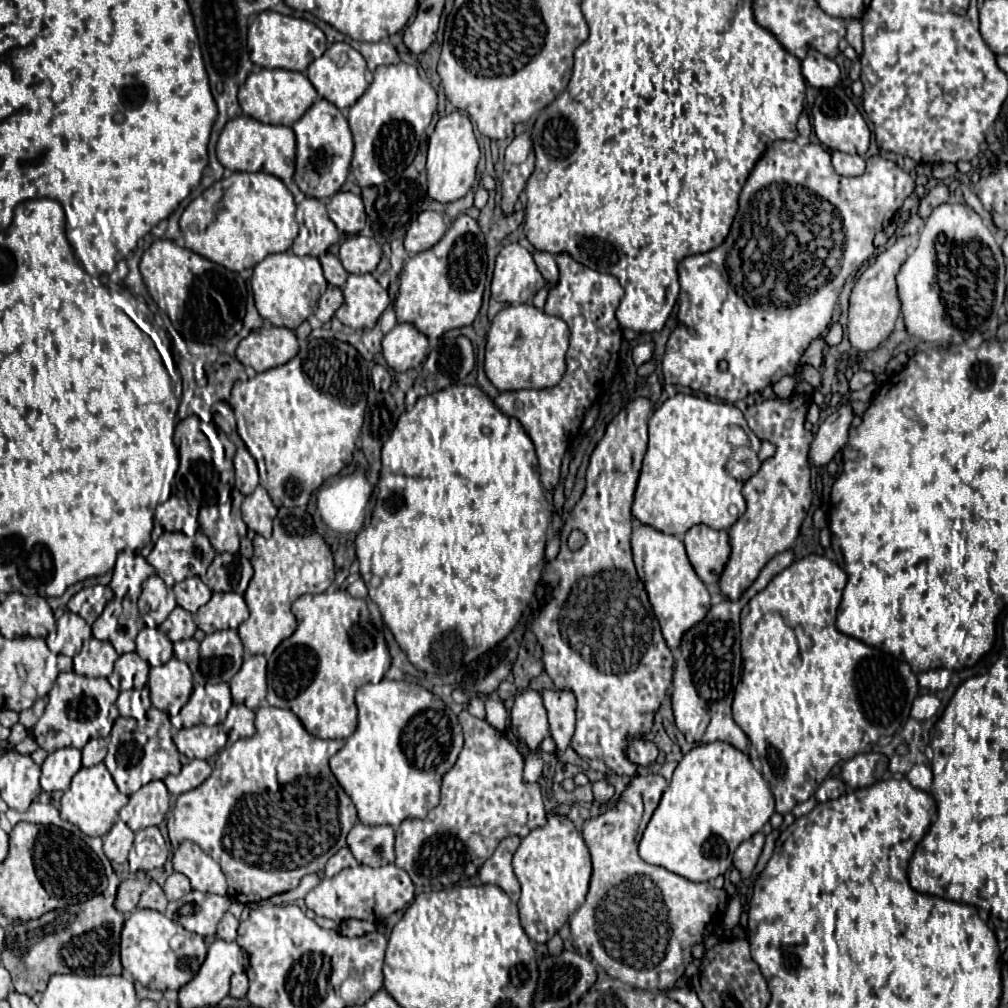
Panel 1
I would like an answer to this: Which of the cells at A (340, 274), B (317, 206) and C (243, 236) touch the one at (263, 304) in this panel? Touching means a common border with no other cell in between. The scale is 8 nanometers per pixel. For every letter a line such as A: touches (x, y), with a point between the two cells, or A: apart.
A: touches (322, 271)
B: touches (303, 255)
C: touches (268, 255)

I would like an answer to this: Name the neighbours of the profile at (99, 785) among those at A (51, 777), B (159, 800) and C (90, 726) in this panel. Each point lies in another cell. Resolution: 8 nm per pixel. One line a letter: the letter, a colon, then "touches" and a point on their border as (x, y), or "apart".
A: touches (71, 779)
B: touches (122, 807)
C: apart

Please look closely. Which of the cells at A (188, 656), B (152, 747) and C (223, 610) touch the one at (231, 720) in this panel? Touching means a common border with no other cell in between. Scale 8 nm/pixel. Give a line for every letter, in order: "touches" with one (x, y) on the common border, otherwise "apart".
A: apart
B: apart
C: apart

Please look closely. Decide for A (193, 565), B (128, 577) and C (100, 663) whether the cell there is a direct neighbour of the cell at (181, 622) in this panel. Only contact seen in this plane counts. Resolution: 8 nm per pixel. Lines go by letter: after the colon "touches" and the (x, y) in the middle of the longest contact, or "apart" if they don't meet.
A: apart
B: apart
C: apart

